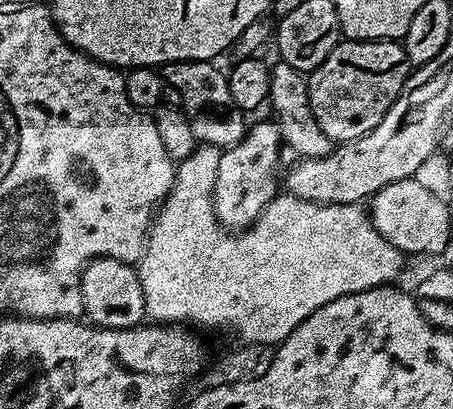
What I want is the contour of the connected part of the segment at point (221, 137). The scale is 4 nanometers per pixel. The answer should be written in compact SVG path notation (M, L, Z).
M214 61L205 62L166 62L161 68L166 85L177 88L183 101L182 113L191 117L191 134L196 143L204 146L226 148L237 144L249 129L244 111L237 110L233 95L229 93L226 73L215 67Z

